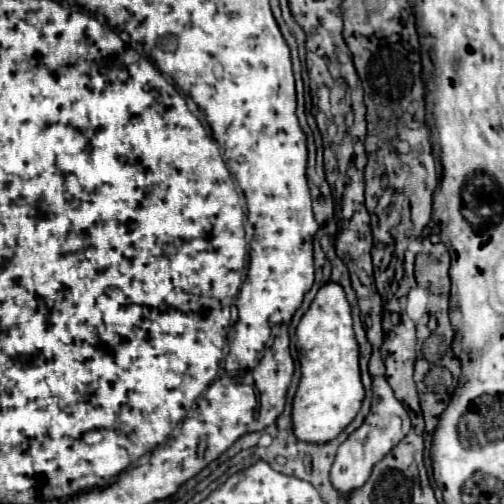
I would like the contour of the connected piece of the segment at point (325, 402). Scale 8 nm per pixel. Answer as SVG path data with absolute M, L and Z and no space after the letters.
M324 285L318 291L310 309L300 319L296 335L302 377L292 401L292 431L302 443L322 445L338 437L338 433L356 417L364 399L358 369L360 353L354 339L350 305L340 285Z

